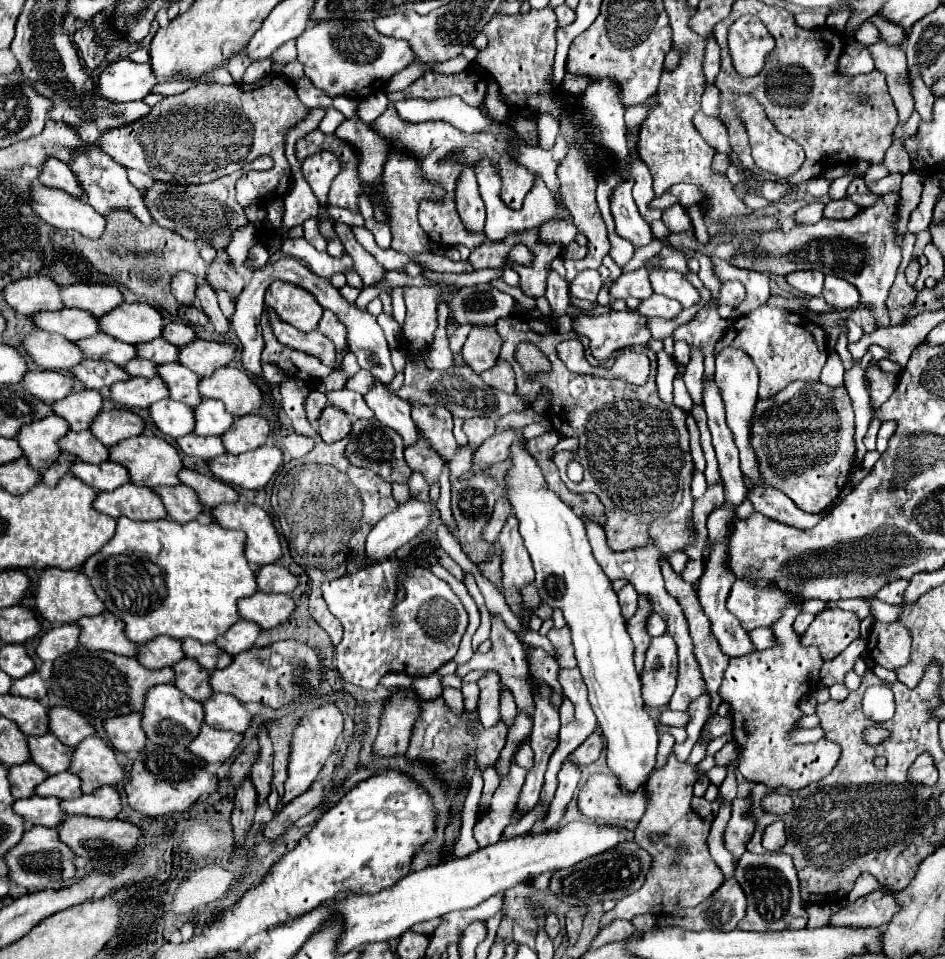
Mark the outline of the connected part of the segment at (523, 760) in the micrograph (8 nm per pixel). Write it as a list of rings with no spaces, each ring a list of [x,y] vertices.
[[[522,742],[522,744],[518,746],[514,760],[516,760],[520,766],[524,766],[526,770],[532,766],[532,748],[530,748],[528,742]]]

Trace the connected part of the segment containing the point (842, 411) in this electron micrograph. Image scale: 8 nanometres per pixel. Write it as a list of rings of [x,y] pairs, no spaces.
[[[792,382],[770,400],[758,400],[752,420],[752,444],[756,448],[764,484],[782,490],[800,510],[818,514],[824,512],[842,492],[848,472],[854,462],[854,410],[846,388],[826,388],[820,382]]]

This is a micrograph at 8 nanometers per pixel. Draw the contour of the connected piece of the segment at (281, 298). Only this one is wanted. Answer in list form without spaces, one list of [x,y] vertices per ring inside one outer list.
[[[272,282],[268,286],[266,306],[272,308],[282,322],[288,322],[302,332],[314,330],[322,318],[322,308],[316,304],[314,296],[308,290],[288,282]]]

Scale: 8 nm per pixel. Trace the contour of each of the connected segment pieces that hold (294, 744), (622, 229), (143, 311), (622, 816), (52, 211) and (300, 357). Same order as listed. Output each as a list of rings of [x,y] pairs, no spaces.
[[[326,704],[324,708],[312,710],[310,714],[302,716],[302,720],[296,724],[294,734],[292,734],[290,756],[288,756],[288,778],[286,778],[280,804],[288,804],[290,800],[294,800],[296,796],[304,794],[310,788],[310,784],[316,780],[318,772],[326,764],[326,758],[332,754],[336,746],[336,738],[342,734],[342,728],[344,728],[344,718],[340,710],[332,704]]]
[[[624,180],[624,184],[620,184],[614,190],[610,204],[612,204],[614,222],[616,222],[616,234],[630,240],[634,244],[634,248],[642,248],[658,238],[652,234],[650,224],[640,216],[636,204],[634,204],[632,184],[634,184],[634,180]]]
[[[124,302],[98,318],[98,326],[102,334],[108,334],[120,342],[140,344],[158,338],[164,328],[164,320],[162,314],[150,304]]]
[[[594,774],[582,786],[578,794],[578,808],[584,816],[604,822],[638,822],[648,806],[648,792],[640,788],[636,792],[626,792],[620,788],[616,776]]]
[[[34,184],[30,192],[36,214],[56,230],[74,230],[90,240],[98,240],[104,234],[104,216],[92,212],[92,206],[86,204],[86,200],[68,196],[56,188],[44,188],[42,184]]]
[[[262,314],[260,326],[262,326],[264,342],[266,342],[266,348],[262,352],[262,362],[276,364],[286,374],[290,372],[290,376],[294,378],[322,378],[332,372],[330,368],[324,368],[324,364],[320,364],[316,358],[280,344],[276,336],[272,334],[272,326],[270,326],[270,320],[266,320],[266,314]]]

